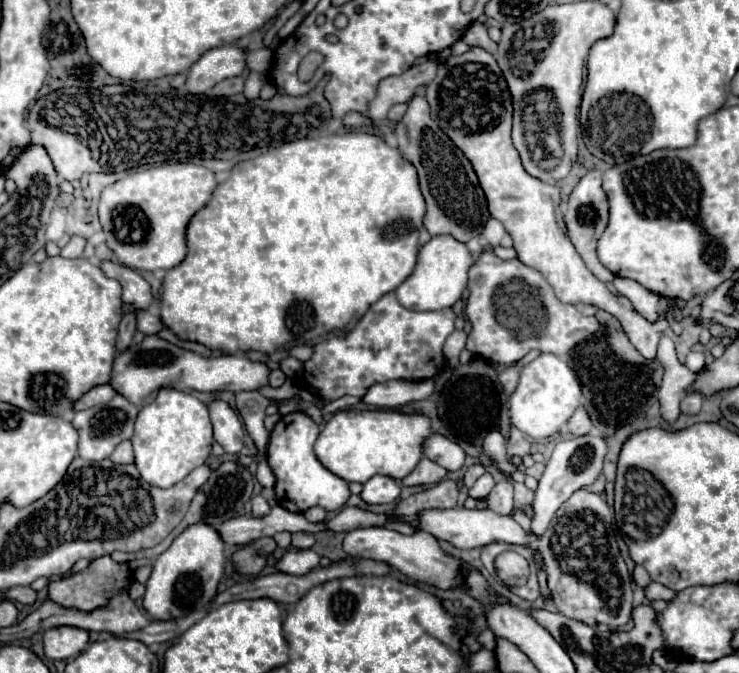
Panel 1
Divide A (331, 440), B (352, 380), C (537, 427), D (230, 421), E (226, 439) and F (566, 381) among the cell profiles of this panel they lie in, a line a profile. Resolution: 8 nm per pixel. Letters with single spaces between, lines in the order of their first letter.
A
B
C F
D E

